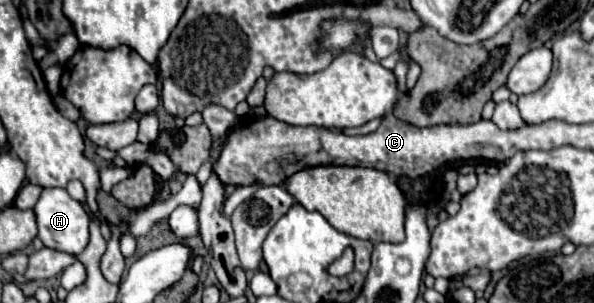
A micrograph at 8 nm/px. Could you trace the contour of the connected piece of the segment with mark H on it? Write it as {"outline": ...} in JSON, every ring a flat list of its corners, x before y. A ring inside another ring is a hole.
{"outline":[[45,188,39,202,35,204,35,216,39,226,39,240,53,250,79,256,89,244,89,216,83,206,73,200,65,188]]}

